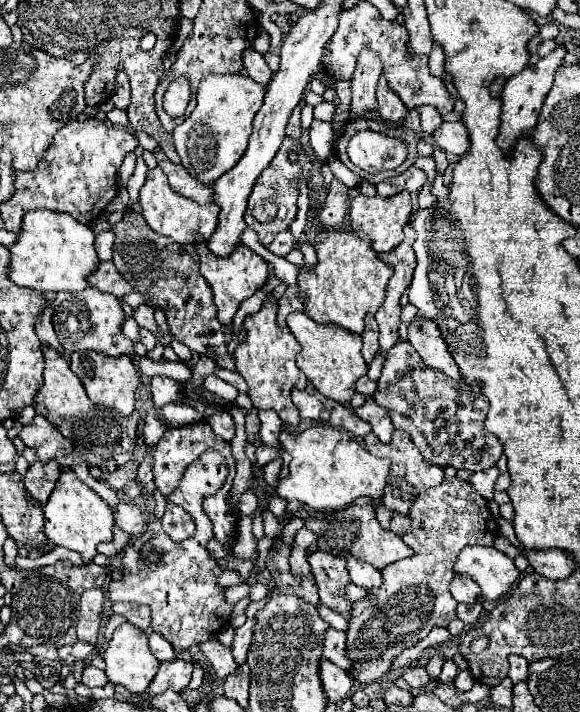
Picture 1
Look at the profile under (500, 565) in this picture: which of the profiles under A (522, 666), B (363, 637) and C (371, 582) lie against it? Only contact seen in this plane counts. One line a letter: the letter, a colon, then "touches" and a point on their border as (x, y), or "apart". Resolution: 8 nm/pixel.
A: apart
B: touches (463, 548)
C: apart

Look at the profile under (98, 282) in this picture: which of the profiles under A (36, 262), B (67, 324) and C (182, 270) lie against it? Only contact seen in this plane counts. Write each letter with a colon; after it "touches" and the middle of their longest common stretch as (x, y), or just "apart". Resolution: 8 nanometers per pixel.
A: touches (90, 274)
B: touches (104, 293)
C: touches (121, 274)

